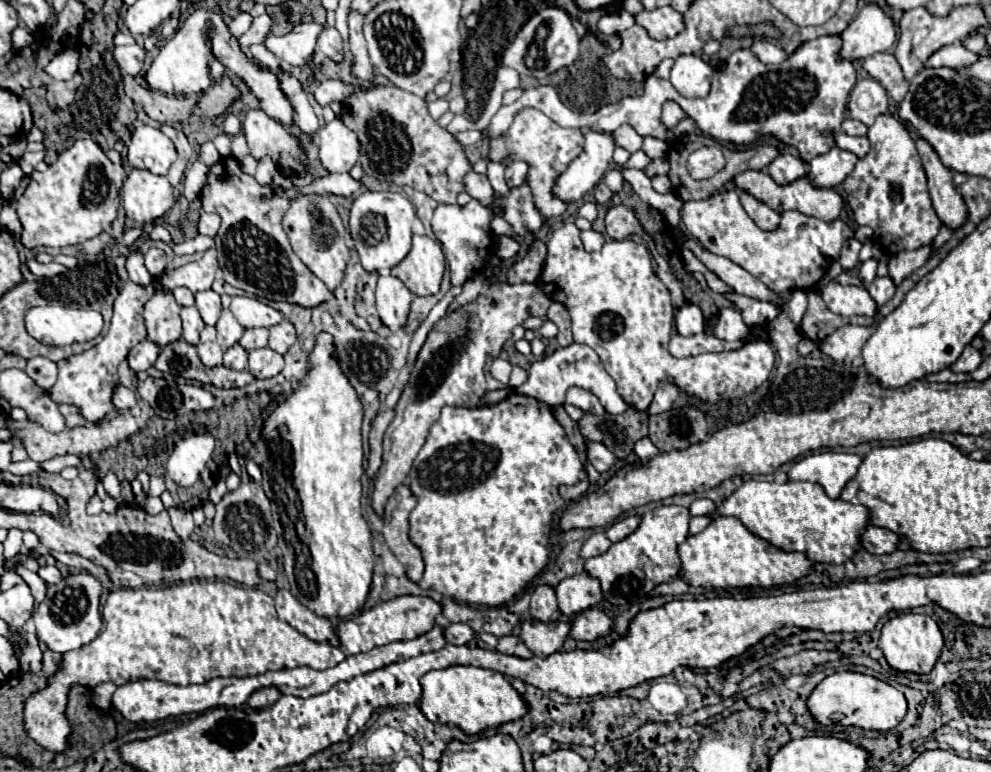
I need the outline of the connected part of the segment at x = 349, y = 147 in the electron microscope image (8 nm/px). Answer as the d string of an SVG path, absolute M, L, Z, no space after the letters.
M340 119L326 123L318 131L320 161L330 173L348 173L360 157L360 141Z

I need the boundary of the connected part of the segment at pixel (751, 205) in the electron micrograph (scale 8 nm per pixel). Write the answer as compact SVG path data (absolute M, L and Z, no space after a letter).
M744 191L740 193L740 201L742 201L746 213L750 215L750 219L752 219L760 229L764 229L764 231L774 231L774 229L778 227L778 223L780 223L780 213L772 211L772 209L766 207L762 201L754 199L752 195L748 195L748 193L744 193Z

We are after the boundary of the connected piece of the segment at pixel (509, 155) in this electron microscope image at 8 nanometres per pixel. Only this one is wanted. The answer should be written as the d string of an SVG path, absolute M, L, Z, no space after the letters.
M524 109L516 115L512 127L508 133L500 139L490 141L490 159L500 161L502 165L512 163L514 159L522 159L530 165L528 171L528 183L534 191L534 203L546 217L558 217L568 209L568 203L562 203L560 199L554 199L552 187L554 179L568 167L572 159L576 159L582 153L584 147L584 135L580 129L564 129L558 127L552 119L542 115L538 109Z

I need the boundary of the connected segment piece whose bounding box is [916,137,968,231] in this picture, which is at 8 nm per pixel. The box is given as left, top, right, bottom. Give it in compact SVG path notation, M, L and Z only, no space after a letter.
M918 137L916 147L928 177L928 191L932 197L934 211L944 227L956 231L968 221L968 207L962 195L956 191L956 185L952 181L952 171L940 163L936 151L924 139Z

